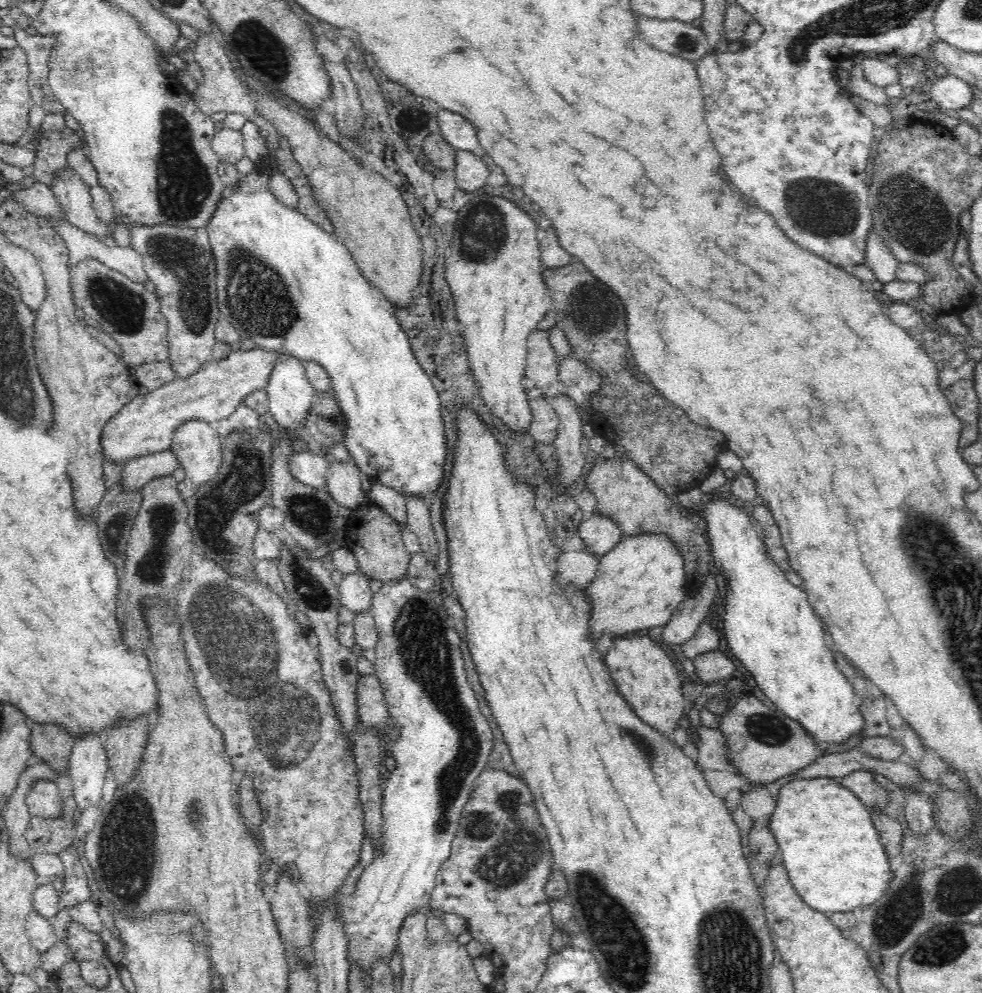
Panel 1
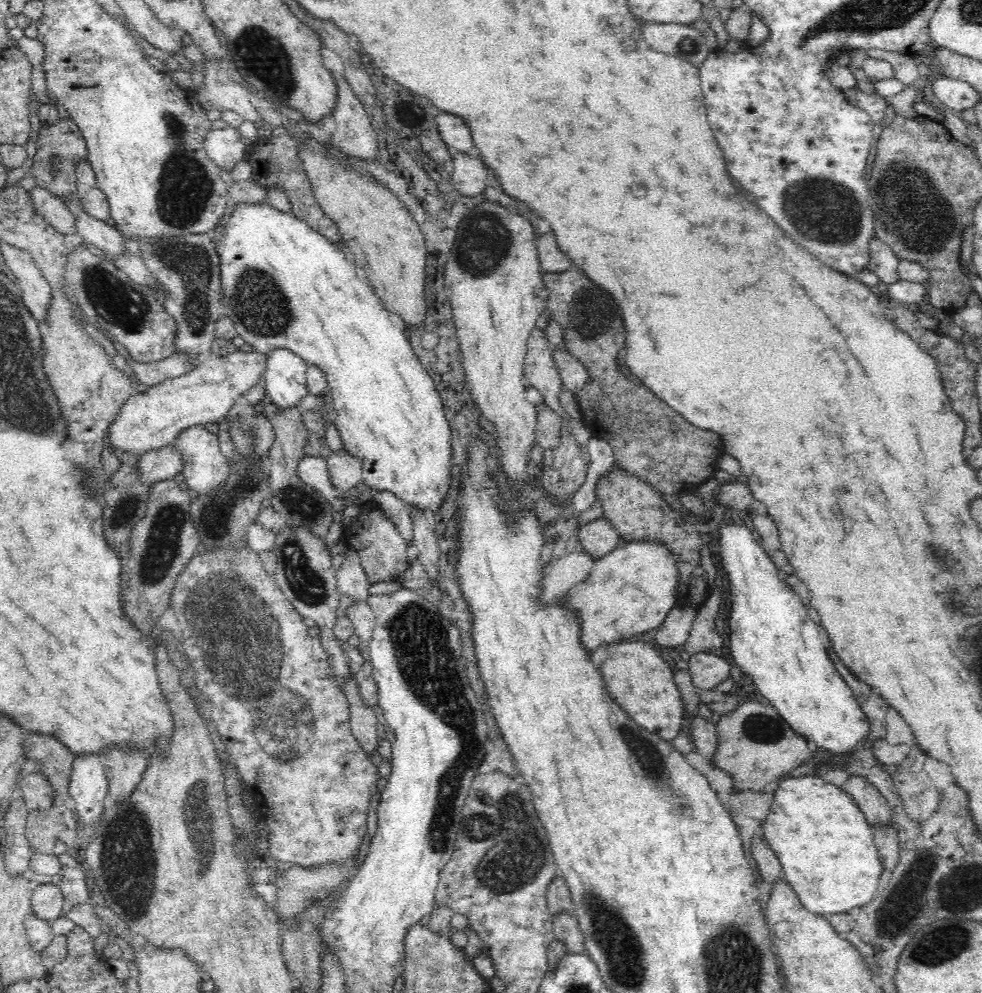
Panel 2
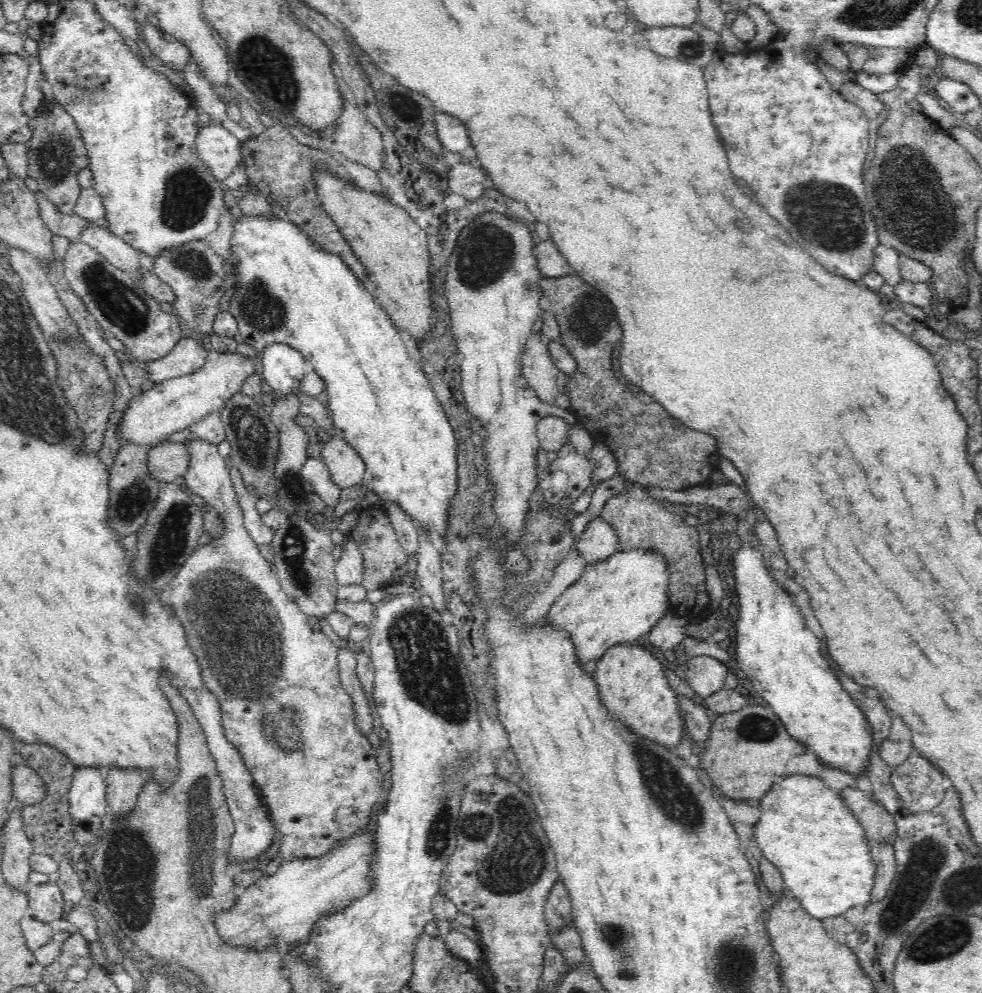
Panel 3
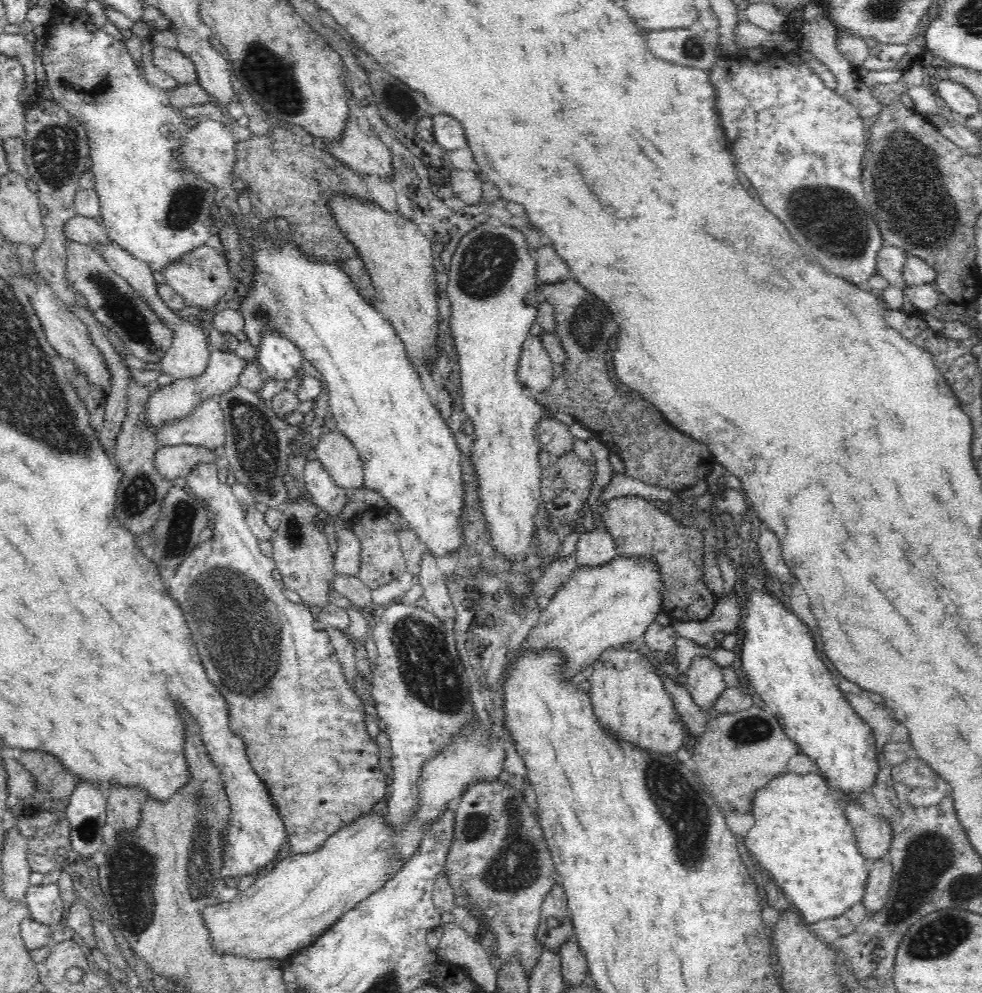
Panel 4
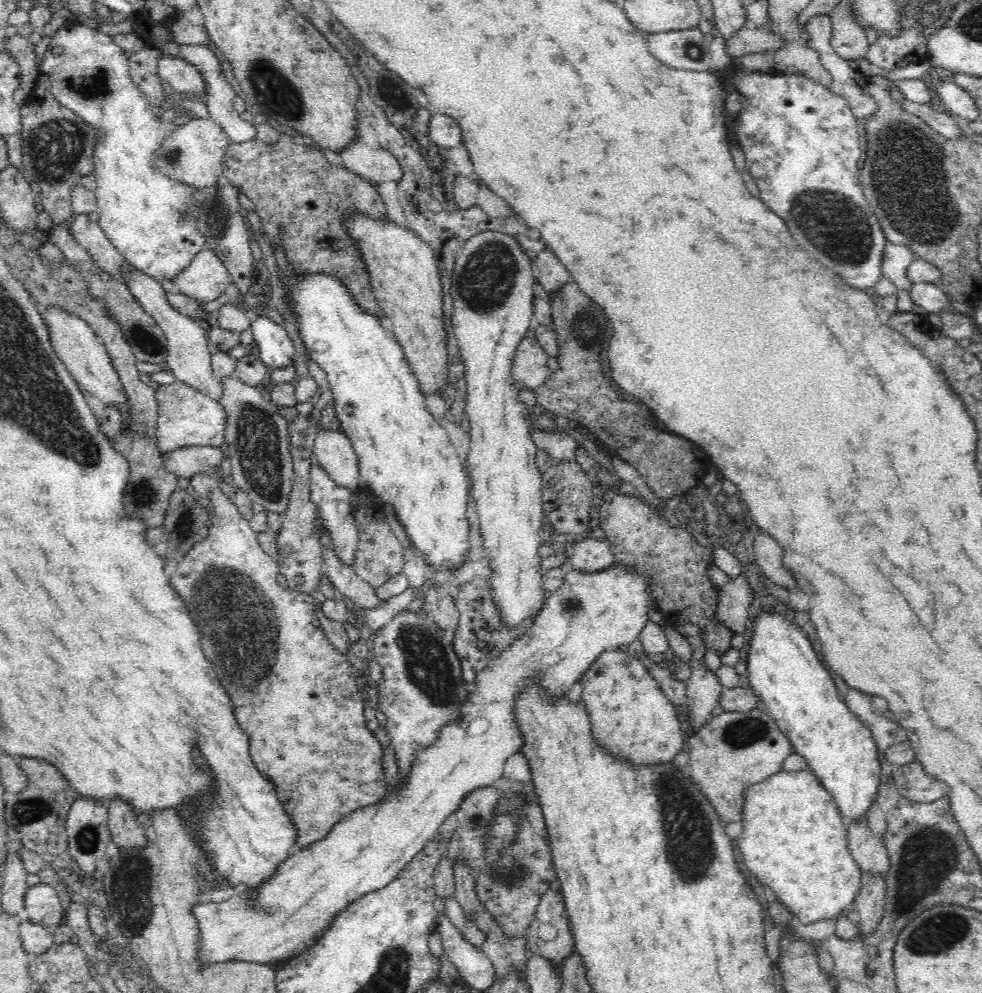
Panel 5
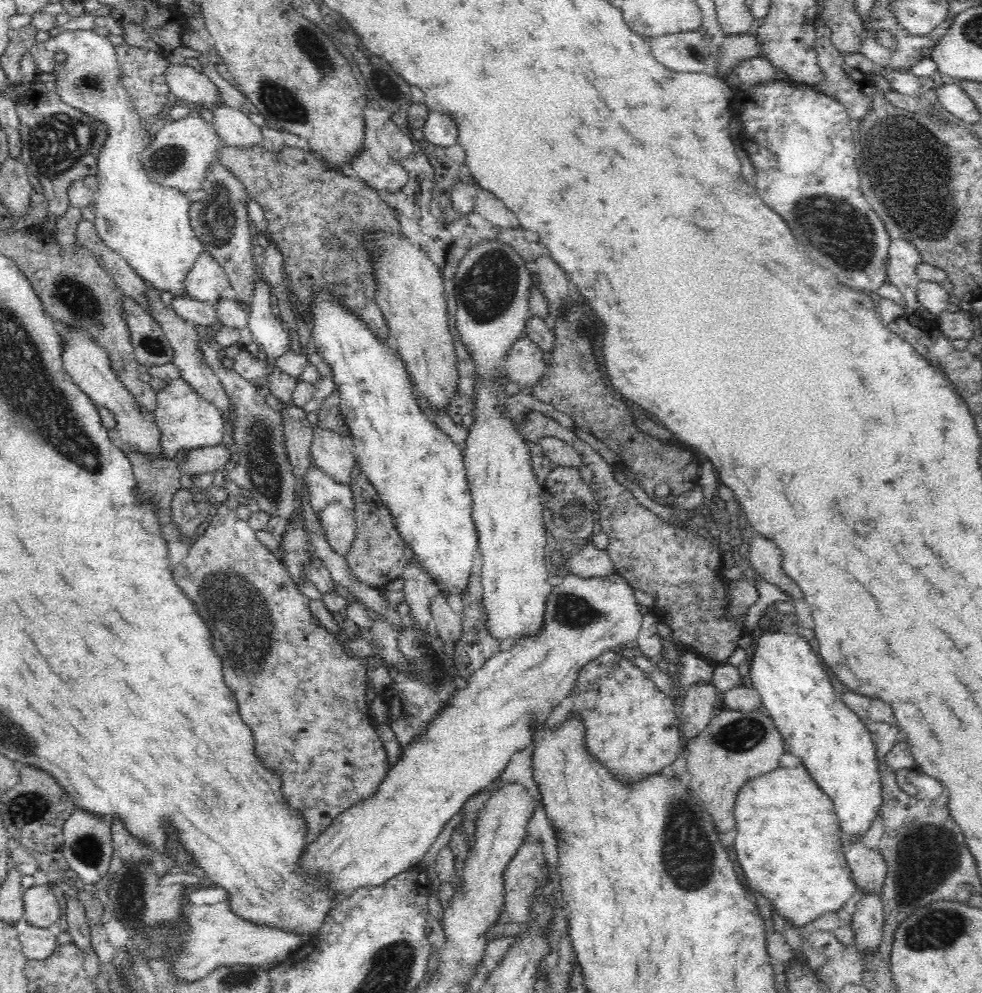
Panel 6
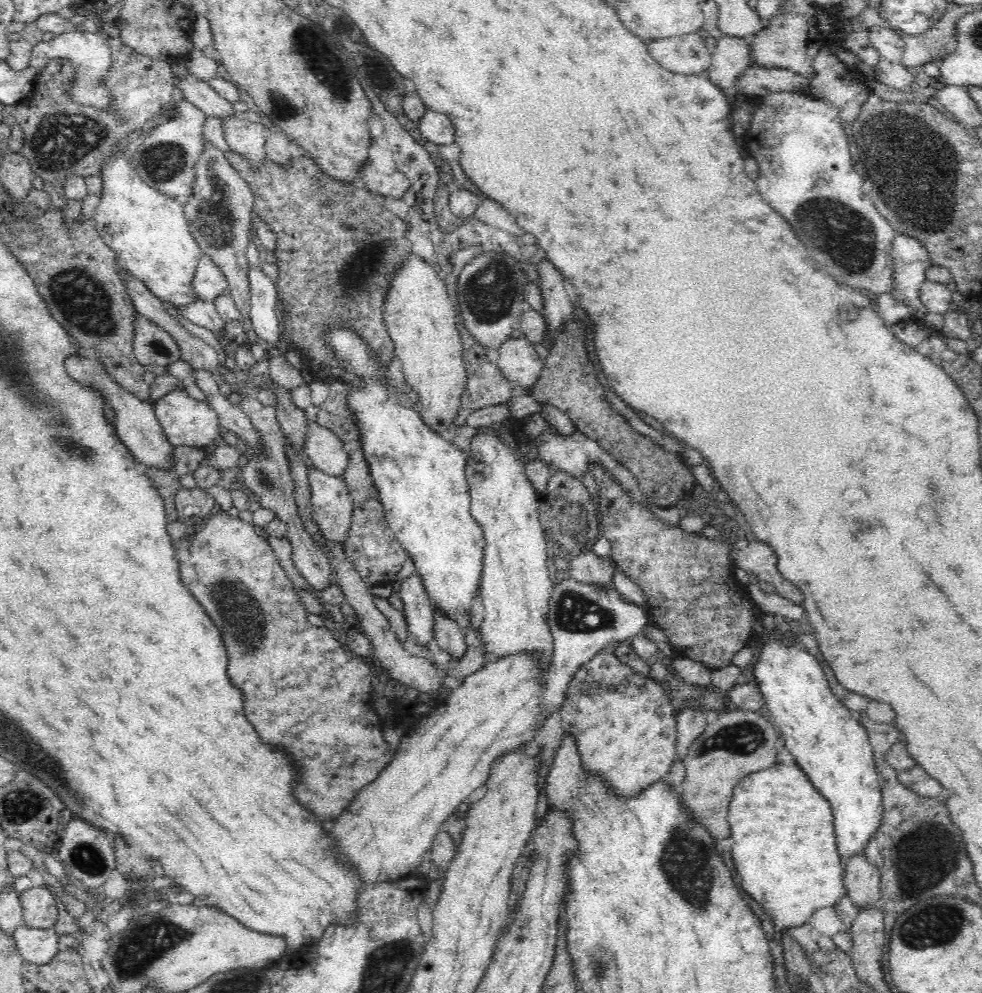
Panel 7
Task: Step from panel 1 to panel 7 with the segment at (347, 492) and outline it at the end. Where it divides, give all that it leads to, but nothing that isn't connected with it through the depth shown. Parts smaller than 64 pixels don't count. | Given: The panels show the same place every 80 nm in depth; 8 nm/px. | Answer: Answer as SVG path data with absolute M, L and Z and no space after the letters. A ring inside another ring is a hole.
M306 419L305 423L306 432L302 452L305 459L311 466L318 467L330 475L342 475L349 459L349 456L344 451L343 440L333 430L320 425L317 421Z

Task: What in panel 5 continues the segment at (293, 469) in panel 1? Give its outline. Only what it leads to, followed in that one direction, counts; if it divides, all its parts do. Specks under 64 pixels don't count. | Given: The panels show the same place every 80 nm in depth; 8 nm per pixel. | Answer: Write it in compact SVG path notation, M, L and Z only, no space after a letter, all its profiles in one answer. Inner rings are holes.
M313 462L308 470L309 496L312 503L318 509L318 519L323 528L330 531L336 557L349 568L354 566L355 552L359 544L359 533L354 525L353 510L350 508L353 491L336 484L330 475L316 462Z

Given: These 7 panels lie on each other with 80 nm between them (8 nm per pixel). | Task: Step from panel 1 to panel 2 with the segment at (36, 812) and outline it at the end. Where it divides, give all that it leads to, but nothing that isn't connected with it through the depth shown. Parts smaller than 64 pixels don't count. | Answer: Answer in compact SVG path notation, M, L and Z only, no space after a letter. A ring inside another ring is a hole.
M40 773L21 774L18 791L30 811L45 811L55 803L55 790L48 779Z

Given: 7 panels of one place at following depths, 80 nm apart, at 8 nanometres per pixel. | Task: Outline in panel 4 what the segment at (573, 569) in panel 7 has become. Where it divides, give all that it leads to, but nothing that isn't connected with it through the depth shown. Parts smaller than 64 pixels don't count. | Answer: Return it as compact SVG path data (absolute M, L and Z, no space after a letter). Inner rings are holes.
M603 520L594 521L595 527L583 532L578 540L574 555L579 567L607 564L617 555L614 538L604 529Z

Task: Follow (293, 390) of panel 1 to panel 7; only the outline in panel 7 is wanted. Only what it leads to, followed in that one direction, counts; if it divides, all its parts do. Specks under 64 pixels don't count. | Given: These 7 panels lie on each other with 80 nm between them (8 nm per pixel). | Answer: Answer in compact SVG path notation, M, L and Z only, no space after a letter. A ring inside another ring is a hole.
M249 265L247 279L251 297L250 318L254 330L262 340L276 346L282 338L282 324L276 317L277 286L264 270L254 265Z

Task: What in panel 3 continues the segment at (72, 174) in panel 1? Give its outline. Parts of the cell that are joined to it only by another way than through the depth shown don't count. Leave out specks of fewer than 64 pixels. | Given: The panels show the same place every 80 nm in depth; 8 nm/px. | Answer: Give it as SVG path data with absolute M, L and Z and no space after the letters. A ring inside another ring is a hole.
M86 220L86 228L78 241L82 241L97 250L112 266L126 271L132 276L138 276L136 270L142 266L136 249L132 249L126 241L115 236L109 228L102 227L92 220Z

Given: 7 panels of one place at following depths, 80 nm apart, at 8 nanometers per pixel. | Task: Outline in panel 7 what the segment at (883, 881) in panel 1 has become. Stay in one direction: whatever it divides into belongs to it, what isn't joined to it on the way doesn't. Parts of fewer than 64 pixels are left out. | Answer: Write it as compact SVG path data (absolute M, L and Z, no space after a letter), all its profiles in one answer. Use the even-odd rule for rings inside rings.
M775 762L772 766L764 767L762 770L752 771L746 778L742 778L738 782L738 785L734 787L733 793L731 794L730 806L728 806L726 820L728 820L728 826L732 830L732 840L734 840L734 846L732 846L732 862L734 862L734 870L736 870L738 878L740 878L740 888L742 888L740 891L748 894L755 904L759 904L759 908L763 912L774 919L778 932L790 927L803 925L815 910L827 906L834 906L841 896L846 895L845 888L843 888L844 863L842 863L838 852L836 852L837 848L834 842L831 808L826 798L811 784L806 774L802 772L802 769L795 762Z

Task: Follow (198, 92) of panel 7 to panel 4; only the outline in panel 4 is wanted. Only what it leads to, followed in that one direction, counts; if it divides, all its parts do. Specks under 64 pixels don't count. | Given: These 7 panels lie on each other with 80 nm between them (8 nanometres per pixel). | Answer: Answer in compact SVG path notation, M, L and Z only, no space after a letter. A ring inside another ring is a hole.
M153 43L154 65L156 68L162 69L166 74L173 76L178 85L181 84L198 84L197 70L194 62L186 57L182 51L177 49L168 49L164 46Z

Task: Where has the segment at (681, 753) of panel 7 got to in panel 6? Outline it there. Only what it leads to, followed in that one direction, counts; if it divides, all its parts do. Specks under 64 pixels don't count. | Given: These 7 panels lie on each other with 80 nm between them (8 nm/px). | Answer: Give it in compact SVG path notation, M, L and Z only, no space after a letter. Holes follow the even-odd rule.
M711 680L692 682L685 689L680 702L684 740L690 740L702 732L712 720L712 708L716 702L717 688Z

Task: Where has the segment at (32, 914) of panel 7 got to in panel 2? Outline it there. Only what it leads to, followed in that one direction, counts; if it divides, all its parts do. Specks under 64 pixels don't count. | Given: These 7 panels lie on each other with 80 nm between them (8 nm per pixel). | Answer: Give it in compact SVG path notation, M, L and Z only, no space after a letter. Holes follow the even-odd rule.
M54 883L35 884L31 898L31 909L36 917L53 921L63 915L64 897L60 887Z

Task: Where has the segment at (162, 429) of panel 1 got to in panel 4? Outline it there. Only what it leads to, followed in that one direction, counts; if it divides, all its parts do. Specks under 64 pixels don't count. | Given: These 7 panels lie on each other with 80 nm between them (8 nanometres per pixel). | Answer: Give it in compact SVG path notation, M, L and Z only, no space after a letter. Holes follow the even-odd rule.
M210 349L208 366L200 376L190 376L190 378L175 379L174 382L159 385L156 390L150 392L148 400L148 426L152 427L154 433L170 423L177 423L190 416L196 408L208 399L216 399L226 394L238 386L239 376L243 374L250 361L238 357L236 353L222 352Z

